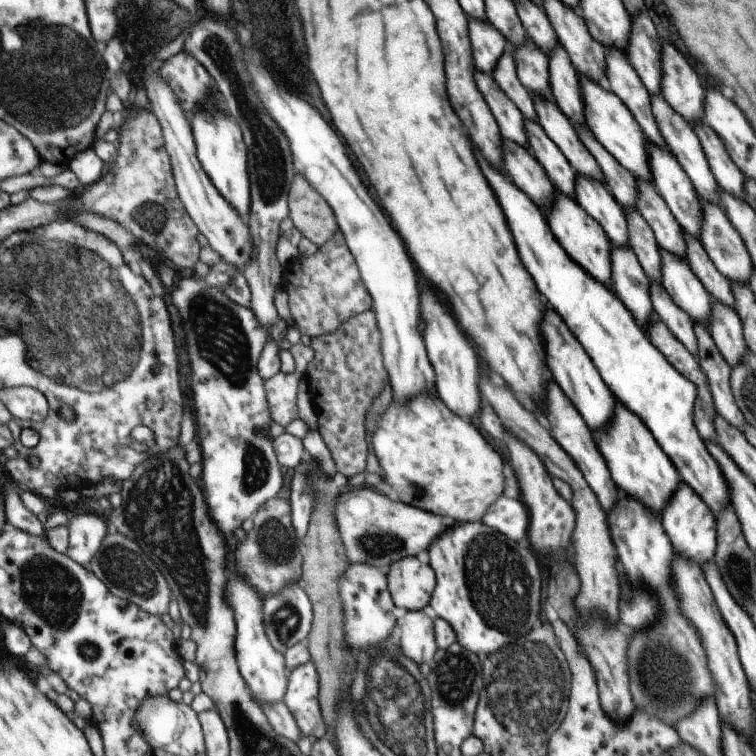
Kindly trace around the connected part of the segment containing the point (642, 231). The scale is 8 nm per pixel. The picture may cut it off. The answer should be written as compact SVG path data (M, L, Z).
M635 209L623 210L629 241L627 246L636 254L642 269L652 282L660 284L660 254L653 231Z

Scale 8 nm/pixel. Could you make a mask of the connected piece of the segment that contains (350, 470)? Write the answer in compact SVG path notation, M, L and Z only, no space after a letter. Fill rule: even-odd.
M371 309L342 322L329 334L310 337L313 358L307 363L304 374L310 402L318 420L319 434L330 452L336 471L347 479L365 468L365 412L375 396L379 396L379 392L387 386L388 370L383 364L381 342L376 314Z

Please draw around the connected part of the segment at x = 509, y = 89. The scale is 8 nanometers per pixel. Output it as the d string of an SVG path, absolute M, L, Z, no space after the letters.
M505 48L490 75L497 86L505 93L505 96L519 109L523 118L536 121L534 106L530 97L531 92L517 78L516 66L510 49Z

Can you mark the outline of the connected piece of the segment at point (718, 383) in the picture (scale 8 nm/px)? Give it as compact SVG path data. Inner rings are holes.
M694 322L692 329L696 340L696 361L708 382L716 414L742 430L745 420L730 389L730 366L719 354L705 325Z

